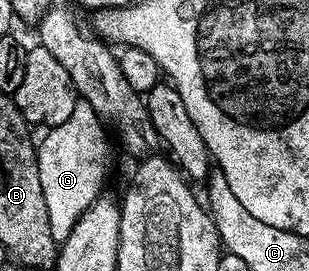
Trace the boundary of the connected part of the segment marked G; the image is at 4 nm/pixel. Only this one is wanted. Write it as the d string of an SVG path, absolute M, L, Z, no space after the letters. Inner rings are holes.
M77 100L70 119L61 125L53 125L41 141L38 141L36 162L42 183L42 195L46 195L46 211L50 233L62 243L72 230L72 225L101 196L104 172L108 169L108 143L104 139L105 126L90 107L90 103Z

